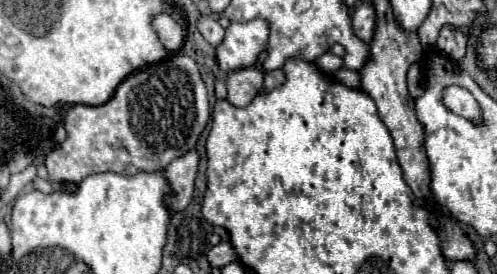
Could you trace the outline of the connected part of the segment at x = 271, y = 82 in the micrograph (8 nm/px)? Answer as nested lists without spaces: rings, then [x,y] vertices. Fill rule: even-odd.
[[[272,70],[272,72],[268,72],[266,78],[264,78],[264,90],[262,90],[262,92],[270,92],[272,88],[280,86],[282,82],[284,82],[284,72],[282,72],[282,70]]]

